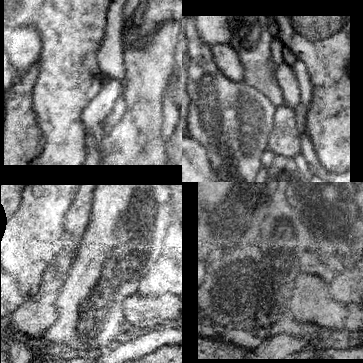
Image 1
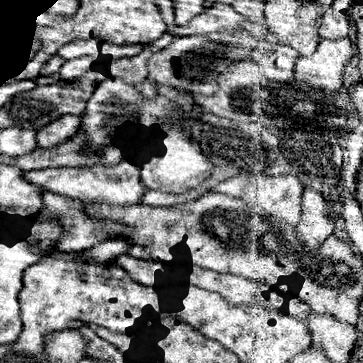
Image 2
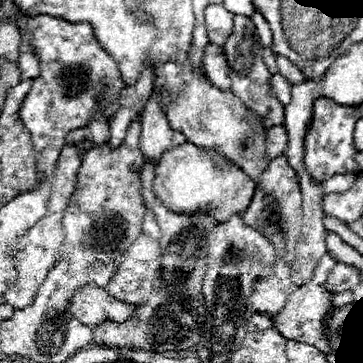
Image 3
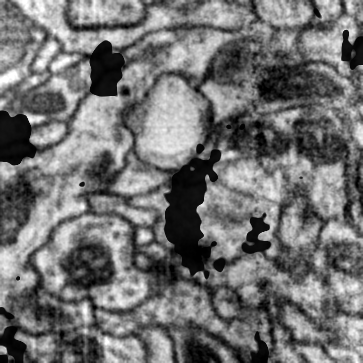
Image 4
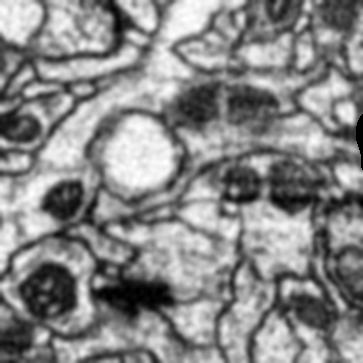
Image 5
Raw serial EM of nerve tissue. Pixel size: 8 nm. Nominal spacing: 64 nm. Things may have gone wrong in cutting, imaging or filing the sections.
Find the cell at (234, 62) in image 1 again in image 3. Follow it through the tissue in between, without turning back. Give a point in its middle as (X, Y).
(215, 66)

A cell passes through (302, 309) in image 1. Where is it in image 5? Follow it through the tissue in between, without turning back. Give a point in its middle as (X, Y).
(318, 98)

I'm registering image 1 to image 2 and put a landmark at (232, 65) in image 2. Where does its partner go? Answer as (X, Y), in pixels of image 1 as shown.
(316, 218)

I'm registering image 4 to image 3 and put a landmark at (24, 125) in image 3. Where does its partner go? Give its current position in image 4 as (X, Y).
(137, 311)

